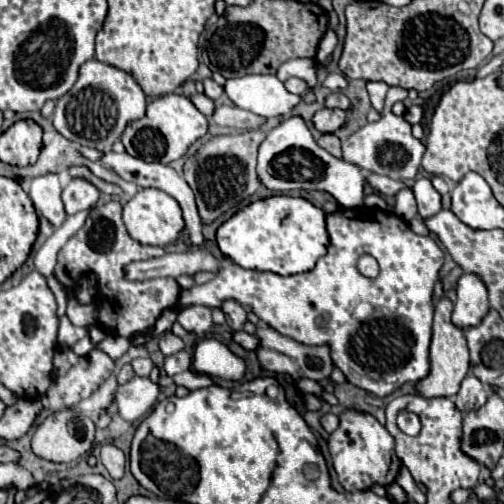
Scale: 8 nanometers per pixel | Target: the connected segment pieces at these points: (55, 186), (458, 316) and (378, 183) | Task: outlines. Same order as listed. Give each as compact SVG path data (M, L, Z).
M47 172L41 176L35 176L29 184L29 198L33 200L33 206L41 216L45 216L53 226L63 224L63 202L61 202L61 182L59 174Z
M465 272L457 282L457 300L453 306L453 322L461 328L475 326L489 310L487 286L481 276Z
M371 174L369 184L371 184L373 188L377 188L381 194L387 194L387 196L397 194L397 192L405 186L405 184L399 182L399 180L391 180L391 178L387 178L387 176L379 176L379 174Z

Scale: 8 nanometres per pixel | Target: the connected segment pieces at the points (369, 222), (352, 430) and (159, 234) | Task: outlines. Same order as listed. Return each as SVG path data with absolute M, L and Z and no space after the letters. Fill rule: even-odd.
M377 208L337 210L325 216L325 224L329 232L329 246L313 270L297 276L279 276L271 272L243 270L241 266L227 262L227 266L223 266L211 282L193 284L191 288L181 290L177 308L191 304L223 308L223 302L235 300L243 308L251 308L267 326L283 336L307 346L327 344L333 364L345 374L347 382L379 398L393 394L407 382L415 384L427 378L431 370L429 344L433 336L433 288L443 266L443 250L431 236L417 236L401 216ZM363 254L371 254L379 262L377 278L367 278L357 270L357 260ZM361 302L373 306L373 312L365 318L355 316L355 308Z
M347 408L339 414L339 428L327 440L329 454L333 458L333 468L337 472L339 484L345 492L369 490L371 486L389 486L399 474L399 460L395 458L395 440L383 424L379 424L371 414Z
M143 188L141 192L137 192L123 206L123 222L133 240L139 240L141 244L155 244L155 246L165 246L175 242L183 230L183 216L179 204L175 202L175 198L171 198L169 194L157 188Z

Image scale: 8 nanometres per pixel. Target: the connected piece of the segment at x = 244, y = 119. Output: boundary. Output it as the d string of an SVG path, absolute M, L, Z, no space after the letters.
M217 106L211 120L217 126L227 126L227 128L237 128L237 130L249 130L261 126L265 120L253 112L247 112L237 106Z

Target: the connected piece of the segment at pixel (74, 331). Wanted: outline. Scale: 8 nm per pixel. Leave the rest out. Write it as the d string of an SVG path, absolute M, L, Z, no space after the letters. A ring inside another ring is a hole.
M61 318L61 324L59 324L59 342L65 342L67 346L73 346L77 340L81 340L83 336L88 335L89 328L81 328L73 326L67 318Z

